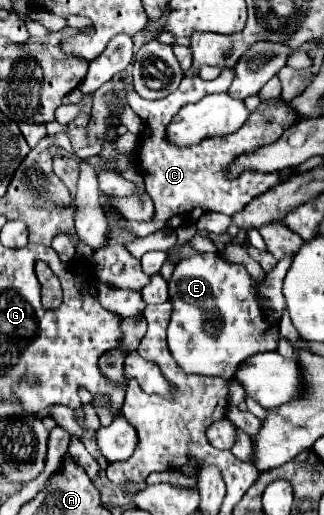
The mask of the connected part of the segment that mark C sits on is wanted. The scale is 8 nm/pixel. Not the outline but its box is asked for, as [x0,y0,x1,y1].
[124,68,298,238]

